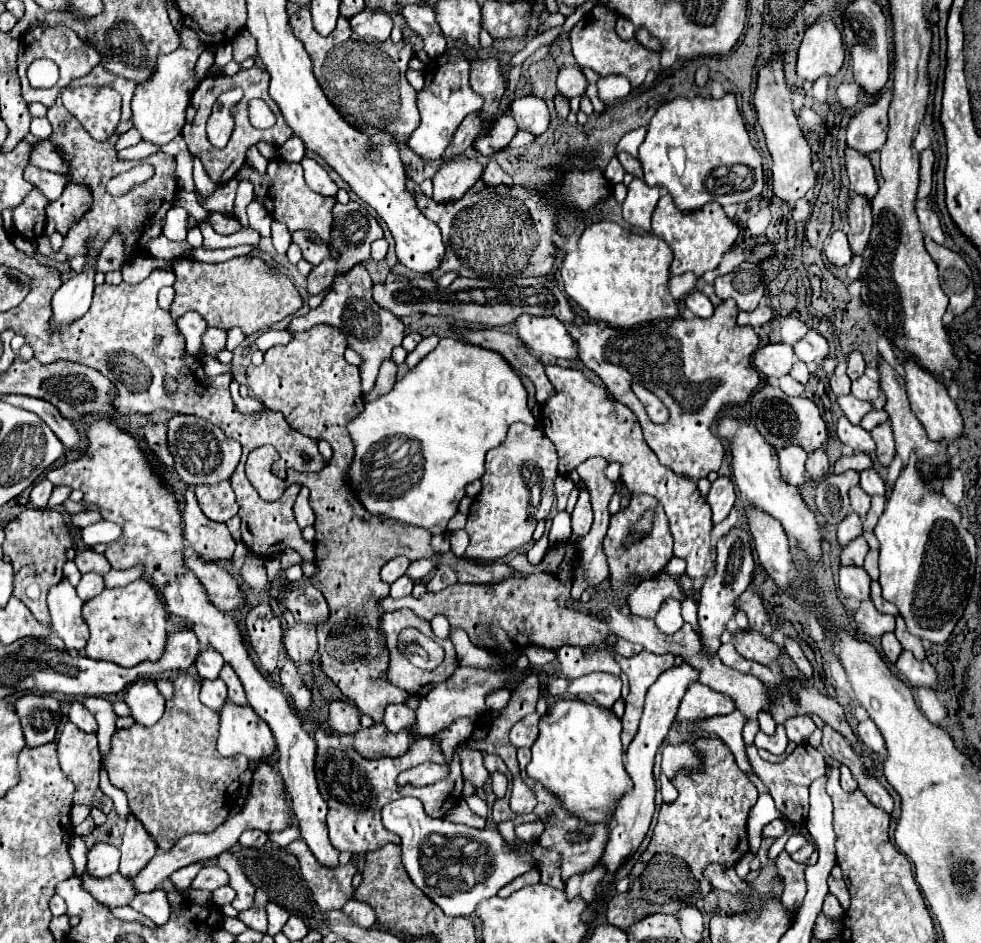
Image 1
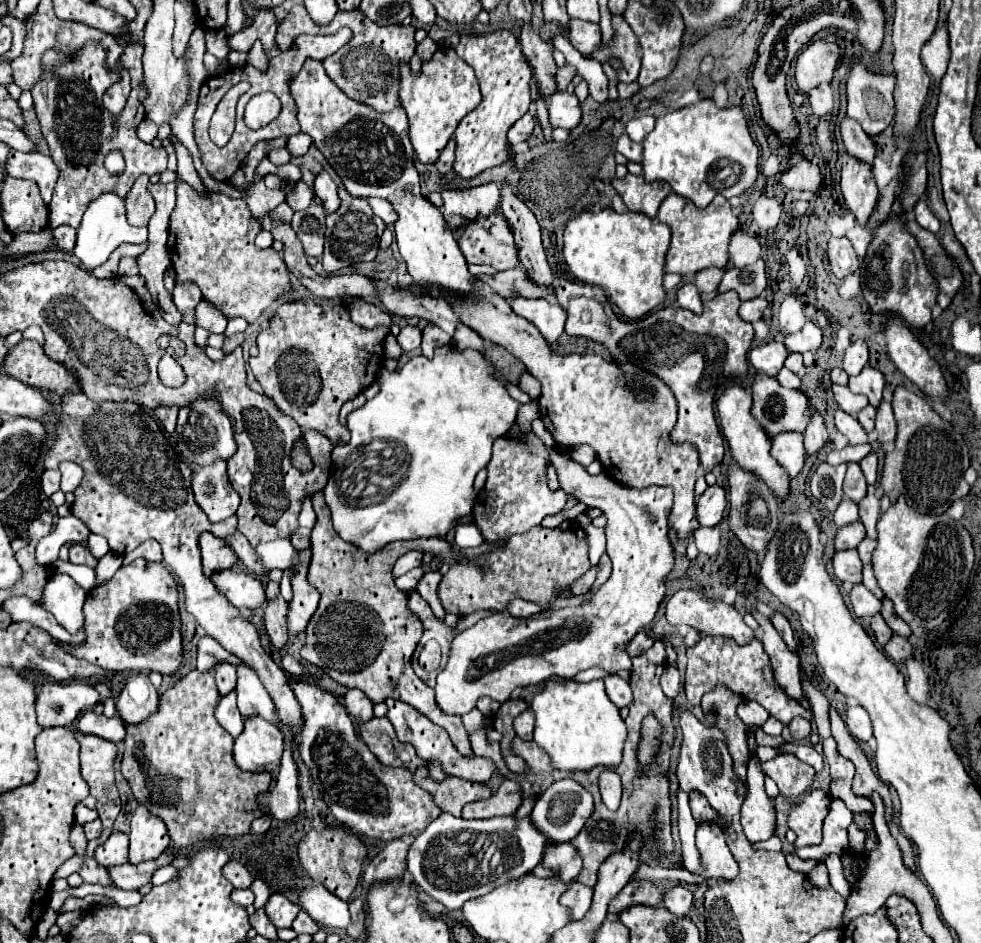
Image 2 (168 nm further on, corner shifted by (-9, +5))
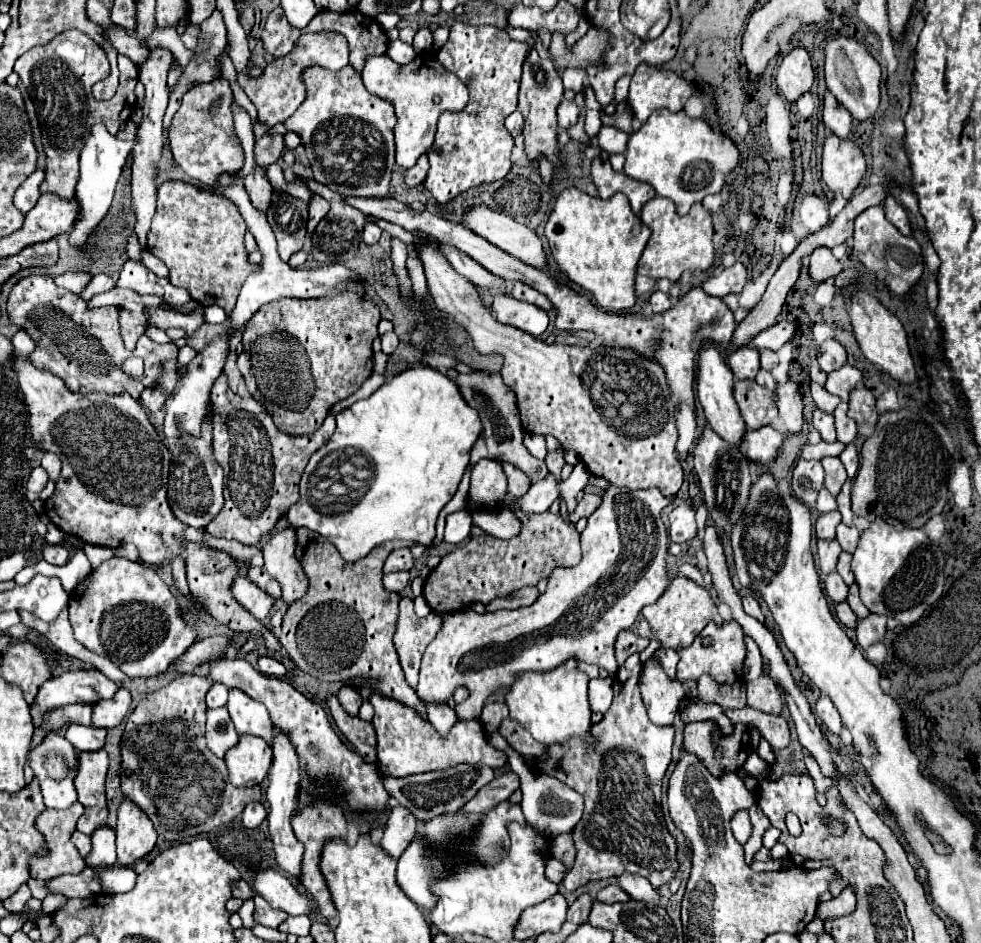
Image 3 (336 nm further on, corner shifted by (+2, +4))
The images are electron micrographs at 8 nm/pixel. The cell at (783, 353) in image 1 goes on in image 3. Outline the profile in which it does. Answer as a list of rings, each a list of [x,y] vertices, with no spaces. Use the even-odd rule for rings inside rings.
[[[739,347],[737,351],[733,351],[727,357],[727,363],[731,367],[731,371],[739,377],[739,379],[755,379],[757,371],[759,371],[759,349],[755,347]]]

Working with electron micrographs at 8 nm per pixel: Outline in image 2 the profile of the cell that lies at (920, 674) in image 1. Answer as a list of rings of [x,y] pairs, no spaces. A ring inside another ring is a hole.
[[[892,634],[892,638],[884,646],[884,652],[886,652],[886,656],[890,660],[900,664],[900,662],[904,662],[904,658],[912,656],[912,646],[910,646],[910,642],[906,638],[902,638],[898,634]]]

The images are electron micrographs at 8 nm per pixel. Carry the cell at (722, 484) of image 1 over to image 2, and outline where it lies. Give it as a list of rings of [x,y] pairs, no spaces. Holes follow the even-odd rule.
[[[710,486],[698,498],[696,504],[696,520],[700,526],[716,526],[722,520],[722,512],[728,506],[726,490],[720,486]]]

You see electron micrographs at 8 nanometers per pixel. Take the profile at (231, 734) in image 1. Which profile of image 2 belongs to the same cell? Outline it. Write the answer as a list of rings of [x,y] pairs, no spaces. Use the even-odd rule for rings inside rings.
[[[246,718],[244,732],[234,740],[234,760],[244,772],[272,772],[280,764],[282,732],[264,718]]]

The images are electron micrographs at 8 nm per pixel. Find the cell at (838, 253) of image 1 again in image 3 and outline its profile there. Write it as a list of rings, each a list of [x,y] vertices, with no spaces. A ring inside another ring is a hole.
[[[817,247],[811,253],[811,263],[809,263],[809,275],[813,281],[821,283],[827,279],[837,277],[843,271],[841,263],[835,259],[833,251],[829,247]]]

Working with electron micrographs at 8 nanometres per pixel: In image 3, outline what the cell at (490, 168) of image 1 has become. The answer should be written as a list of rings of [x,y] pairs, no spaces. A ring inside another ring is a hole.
[[[513,283],[513,291],[511,291],[511,295],[513,295],[515,299],[535,303],[535,305],[539,305],[539,307],[541,307],[541,309],[545,309],[545,311],[549,311],[549,309],[551,309],[549,299],[547,299],[545,295],[541,295],[537,289],[529,287],[527,283]]]

